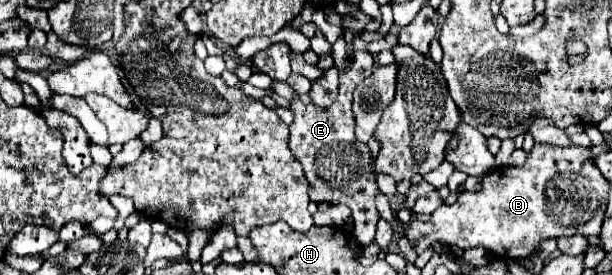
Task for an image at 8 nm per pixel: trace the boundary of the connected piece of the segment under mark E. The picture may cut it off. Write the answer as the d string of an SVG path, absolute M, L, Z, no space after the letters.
M339 37L333 43L333 53L331 53L335 67L339 69L339 95L335 103L331 107L317 107L313 103L305 105L299 97L291 101L295 119L289 125L291 131L289 147L303 165L305 177L309 181L309 197L317 203L325 201L331 205L337 203L347 205L355 219L355 231L353 231L355 239L357 243L361 243L361 247L365 247L373 241L377 231L377 221L381 217L375 207L379 185L377 185L377 173L373 167L371 149L367 147L367 143L357 143L351 103L357 83L373 73L373 57L369 51L361 51L361 49L353 49L349 57L345 47L347 47L345 37Z

